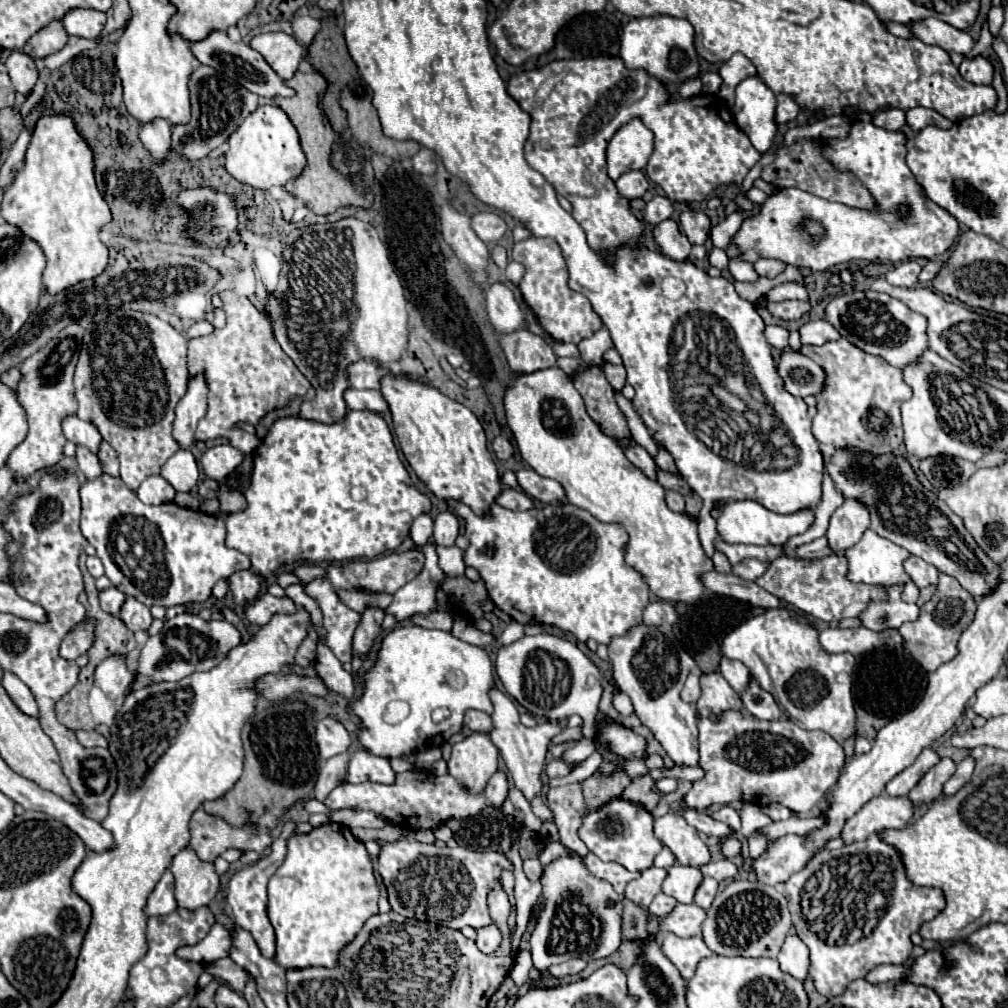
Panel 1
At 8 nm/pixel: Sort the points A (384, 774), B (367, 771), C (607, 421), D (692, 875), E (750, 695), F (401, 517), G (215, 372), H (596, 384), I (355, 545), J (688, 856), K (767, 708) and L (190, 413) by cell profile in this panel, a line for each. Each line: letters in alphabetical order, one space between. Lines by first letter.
A B
C H
D
E K
F I
G
J
L

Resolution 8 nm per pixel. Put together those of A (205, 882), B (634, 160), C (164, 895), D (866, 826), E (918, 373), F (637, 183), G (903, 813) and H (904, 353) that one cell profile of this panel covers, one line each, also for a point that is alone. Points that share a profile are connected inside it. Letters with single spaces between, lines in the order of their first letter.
A
B
C
D G
E
F
H

